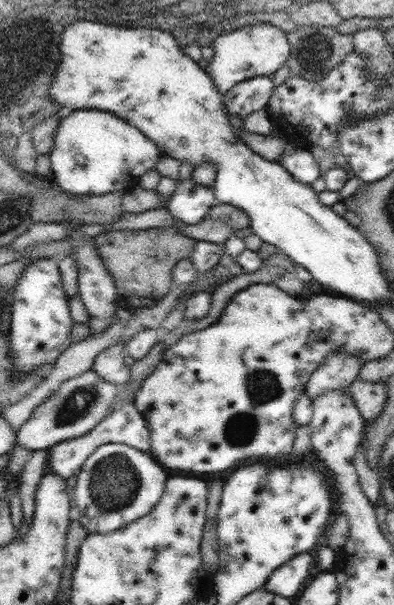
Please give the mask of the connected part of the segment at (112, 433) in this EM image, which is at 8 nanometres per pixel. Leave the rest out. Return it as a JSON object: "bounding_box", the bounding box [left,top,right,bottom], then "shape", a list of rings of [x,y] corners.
{"bounding_box":[47,403,151,481],"shape":[[[127,403],[127,405],[119,405],[117,409],[113,409],[113,413],[105,415],[101,423],[97,423],[97,427],[93,431],[89,431],[87,435],[79,437],[79,439],[67,439],[67,441],[61,441],[61,443],[55,443],[49,451],[49,459],[47,459],[47,465],[51,469],[51,475],[55,475],[57,479],[61,481],[67,481],[71,477],[77,477],[77,473],[81,471],[85,459],[97,449],[97,447],[103,447],[103,445],[111,445],[111,443],[119,443],[119,445],[127,445],[127,447],[133,447],[133,449],[139,449],[143,453],[151,453],[151,445],[149,445],[149,429],[147,429],[147,423],[143,421],[143,417],[139,415],[139,411],[135,409],[133,403]]]}

